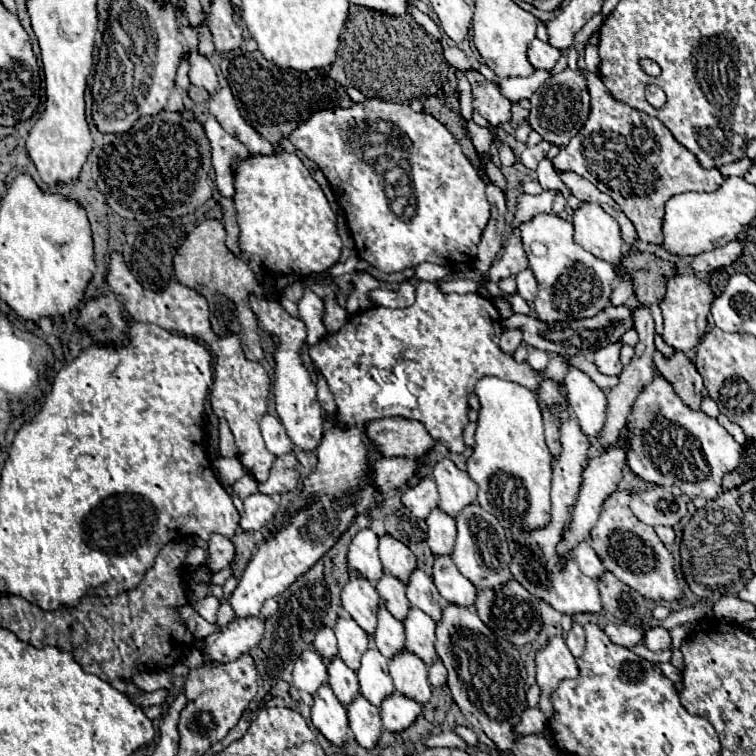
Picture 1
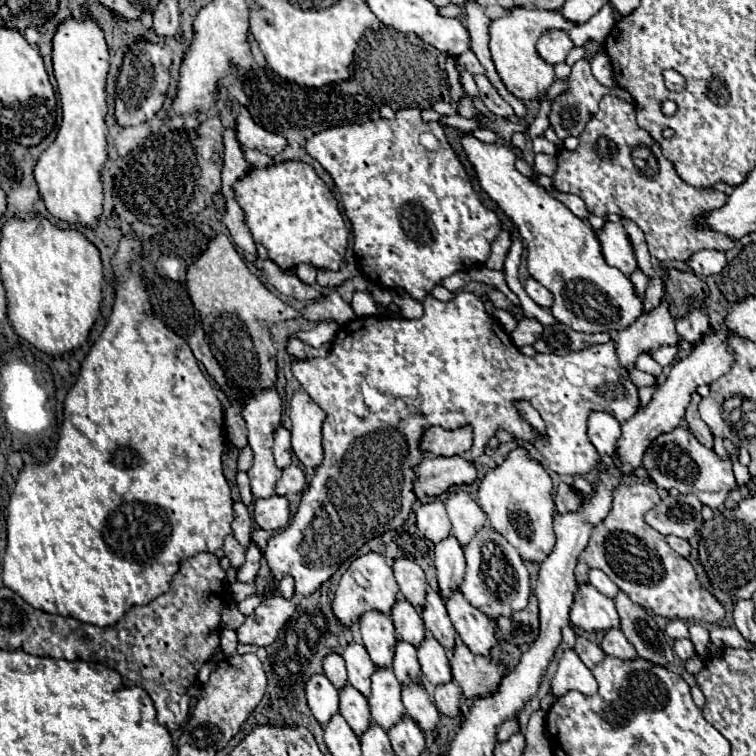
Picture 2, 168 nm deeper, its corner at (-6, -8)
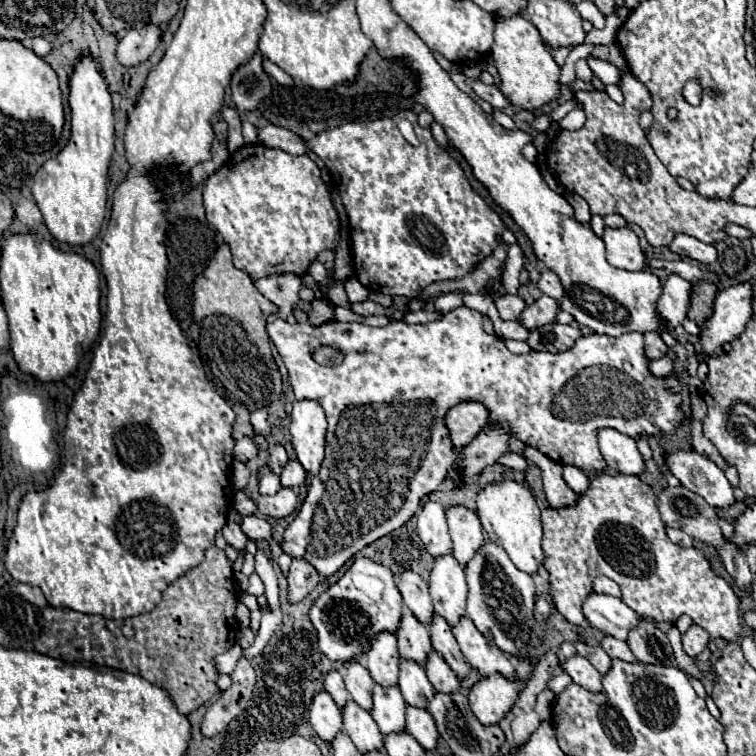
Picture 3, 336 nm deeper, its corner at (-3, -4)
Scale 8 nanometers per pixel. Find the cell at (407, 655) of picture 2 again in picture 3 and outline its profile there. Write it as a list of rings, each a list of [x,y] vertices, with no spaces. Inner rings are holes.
[[[412,660],[400,662],[398,688],[400,688],[406,704],[416,706],[416,708],[426,708],[428,702],[432,700],[432,696],[436,694],[434,686],[426,678],[426,670]]]

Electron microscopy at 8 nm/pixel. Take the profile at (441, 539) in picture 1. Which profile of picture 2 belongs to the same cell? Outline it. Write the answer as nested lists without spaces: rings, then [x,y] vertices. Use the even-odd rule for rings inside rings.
[[[447,536],[439,544],[435,544],[435,568],[437,568],[439,588],[441,588],[439,594],[441,598],[447,598],[451,590],[459,588],[465,572],[463,548],[455,540],[455,536]]]

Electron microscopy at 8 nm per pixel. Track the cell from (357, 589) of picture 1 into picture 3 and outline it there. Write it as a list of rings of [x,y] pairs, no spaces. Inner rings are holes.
[[[384,632],[380,634],[370,650],[364,654],[362,664],[368,668],[372,680],[376,684],[384,684],[386,688],[392,684],[398,684],[398,666],[400,666],[400,654],[396,648],[396,636]]]

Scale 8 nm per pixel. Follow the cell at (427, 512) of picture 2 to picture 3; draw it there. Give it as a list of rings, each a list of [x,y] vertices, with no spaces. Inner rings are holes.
[[[426,502],[418,512],[418,526],[416,534],[424,542],[428,554],[432,558],[440,558],[452,554],[452,540],[448,534],[446,514],[444,508],[436,502]]]

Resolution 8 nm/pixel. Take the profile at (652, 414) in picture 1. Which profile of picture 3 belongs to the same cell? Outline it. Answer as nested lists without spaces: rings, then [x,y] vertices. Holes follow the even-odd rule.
[[[676,450],[666,462],[670,474],[674,474],[688,490],[700,494],[710,506],[728,508],[736,502],[724,472],[706,456],[700,456],[694,450]]]

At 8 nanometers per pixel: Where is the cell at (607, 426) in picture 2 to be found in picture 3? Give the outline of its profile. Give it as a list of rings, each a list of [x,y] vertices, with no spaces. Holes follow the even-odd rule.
[[[602,428],[598,434],[600,452],[608,466],[620,474],[640,476],[644,472],[644,458],[636,448],[636,440],[612,428]]]

